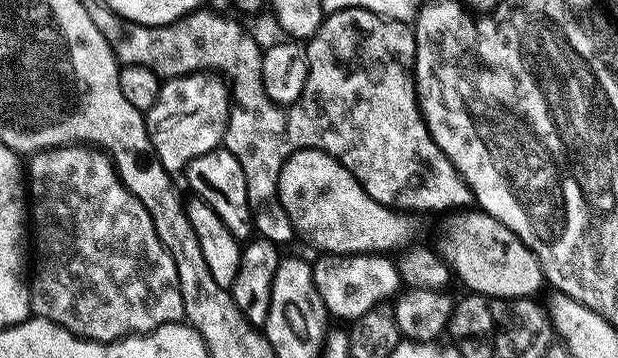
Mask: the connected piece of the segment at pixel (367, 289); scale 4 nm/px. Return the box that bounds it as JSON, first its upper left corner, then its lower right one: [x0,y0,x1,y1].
[312,253,401,321]

